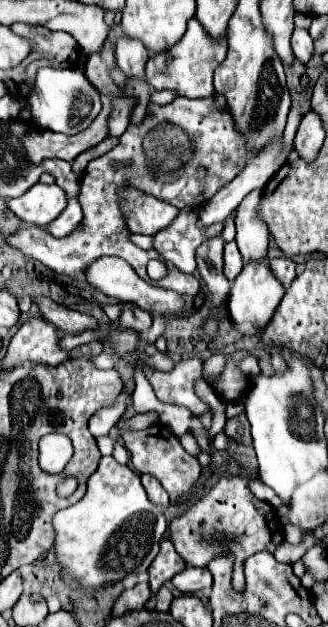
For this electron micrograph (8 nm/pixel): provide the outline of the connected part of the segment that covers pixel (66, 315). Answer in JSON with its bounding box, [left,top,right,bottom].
[33,296,99,334]

